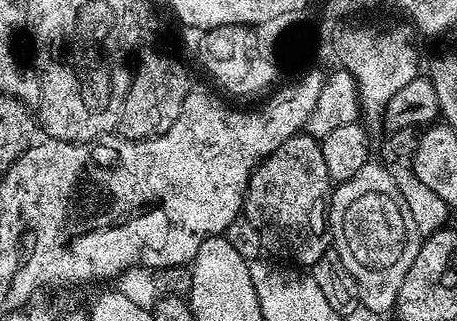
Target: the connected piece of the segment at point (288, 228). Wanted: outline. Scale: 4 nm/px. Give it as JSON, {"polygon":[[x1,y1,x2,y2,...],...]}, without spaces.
{"polygon":[[298,132,254,167,245,190,243,216,255,224,255,232,259,232,259,240,268,253,270,250,278,254,273,255,278,259,311,268,327,247,330,197,331,183,321,156,321,143]]}

